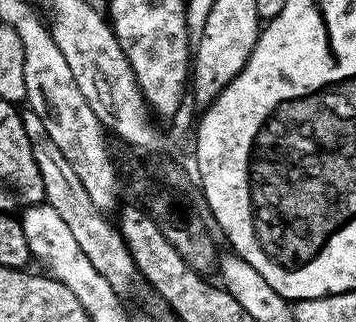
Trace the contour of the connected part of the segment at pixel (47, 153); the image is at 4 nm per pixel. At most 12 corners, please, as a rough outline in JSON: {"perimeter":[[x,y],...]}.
{"perimeter":[[21,118],[59,211],[91,267],[128,295],[139,274],[114,222],[87,195],[43,119]]}

